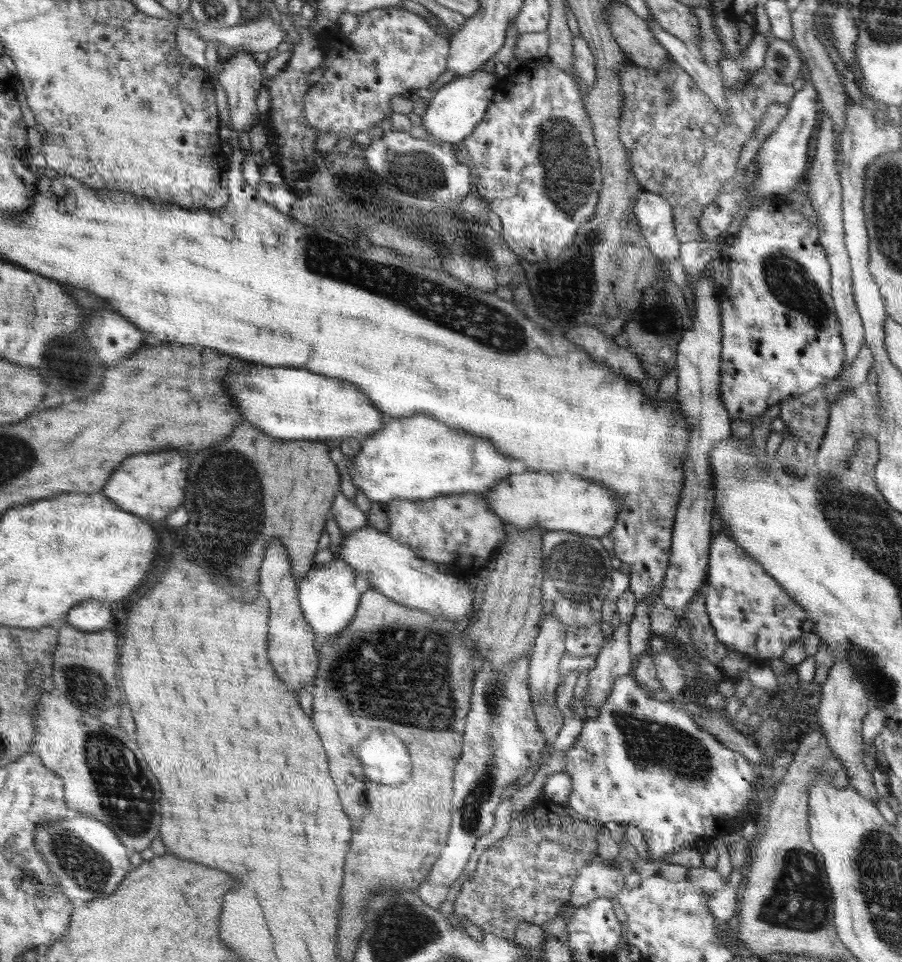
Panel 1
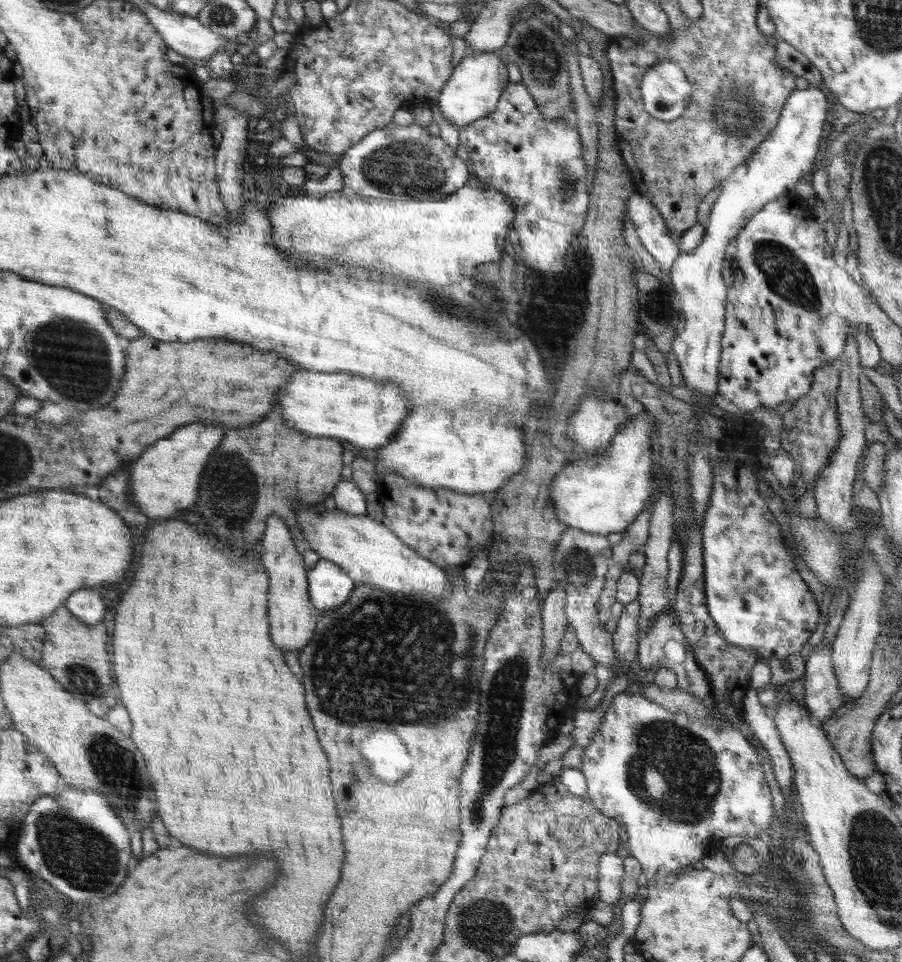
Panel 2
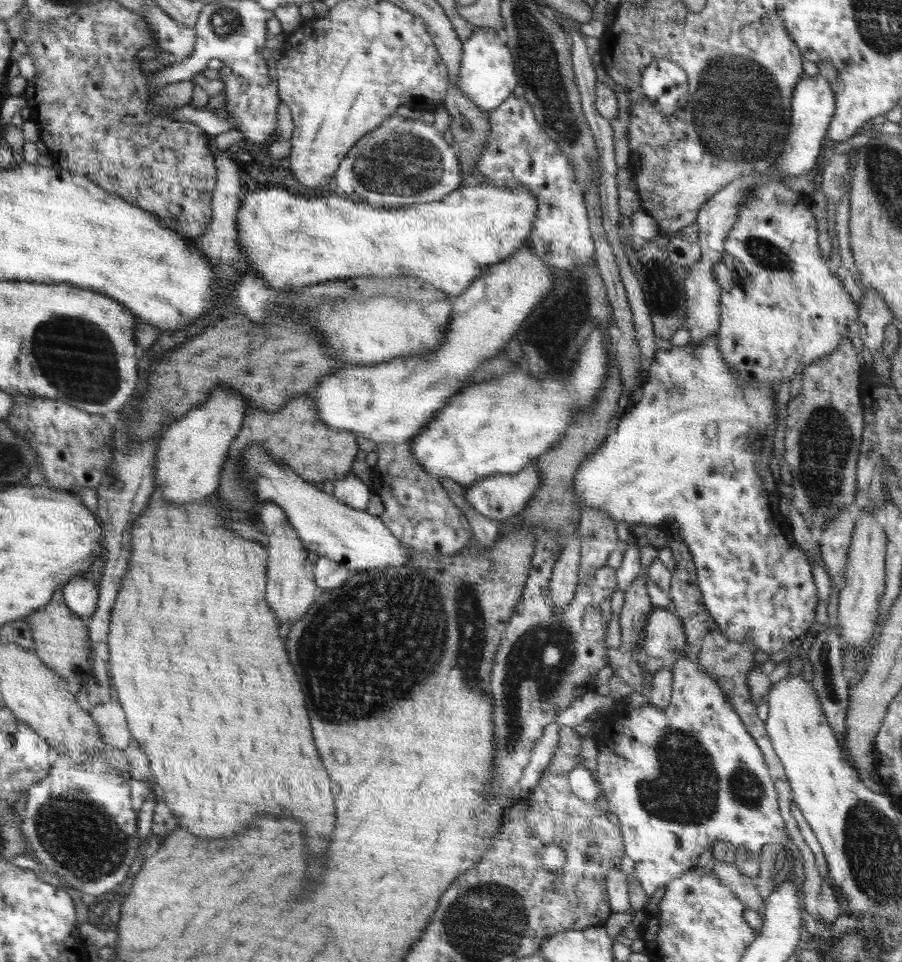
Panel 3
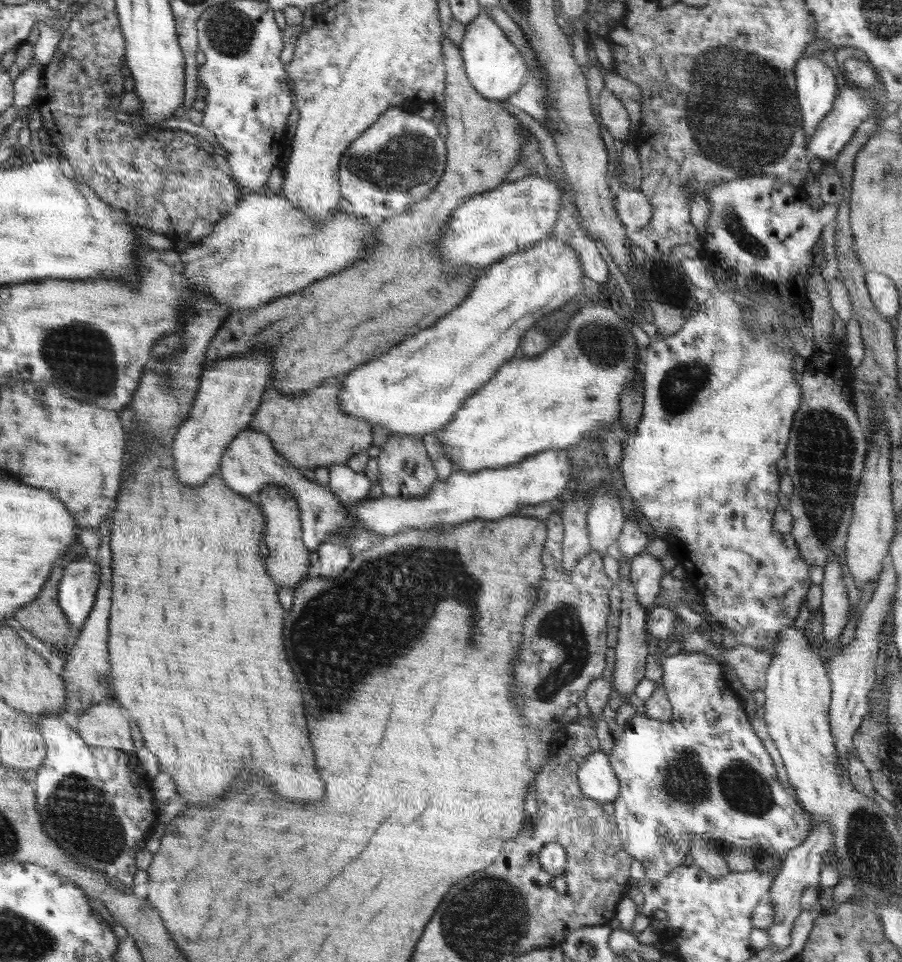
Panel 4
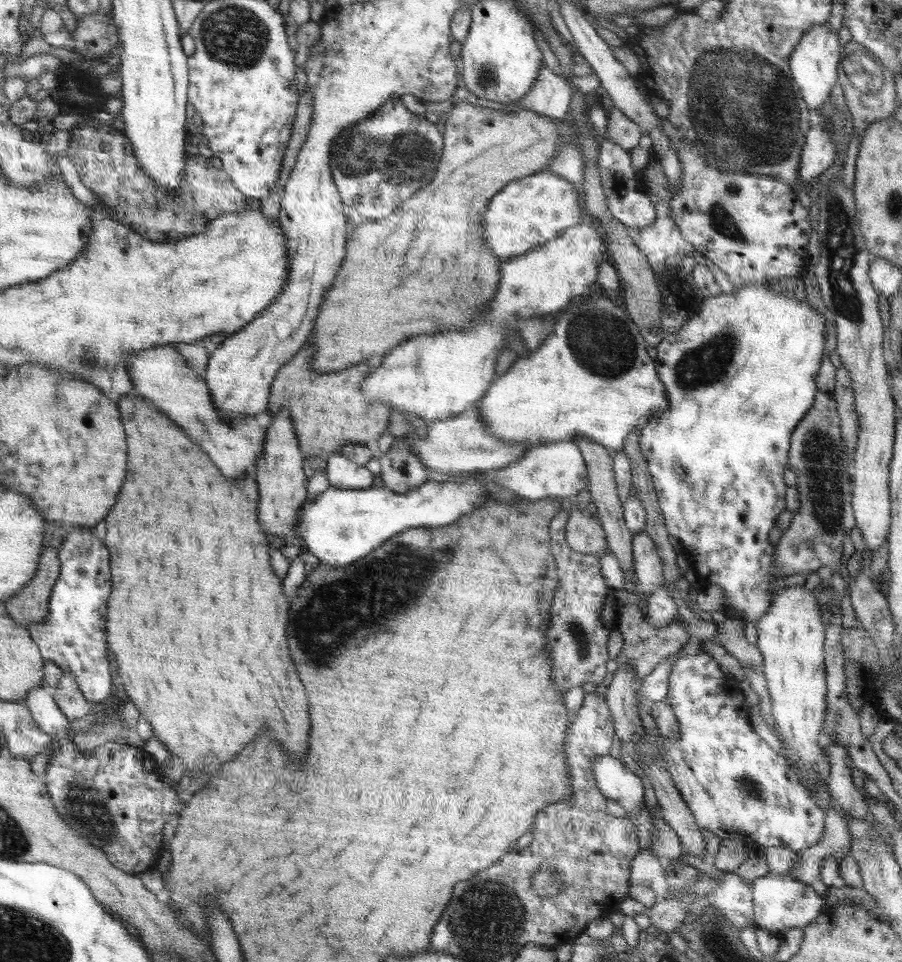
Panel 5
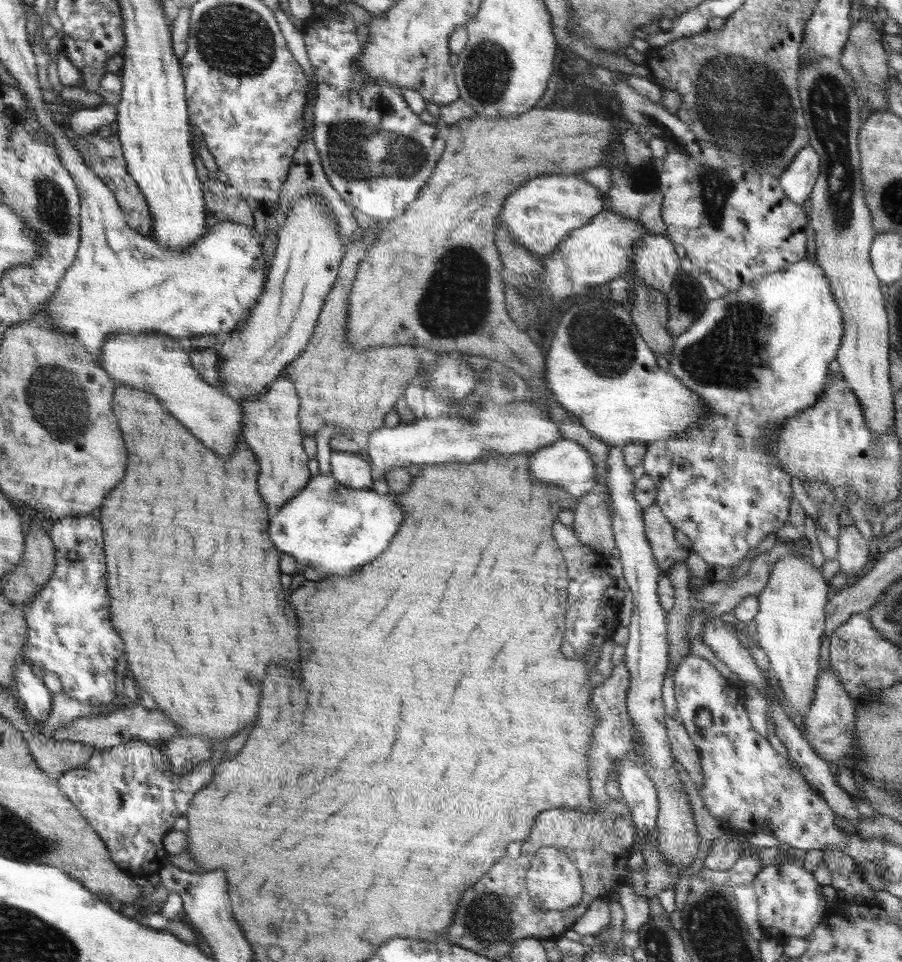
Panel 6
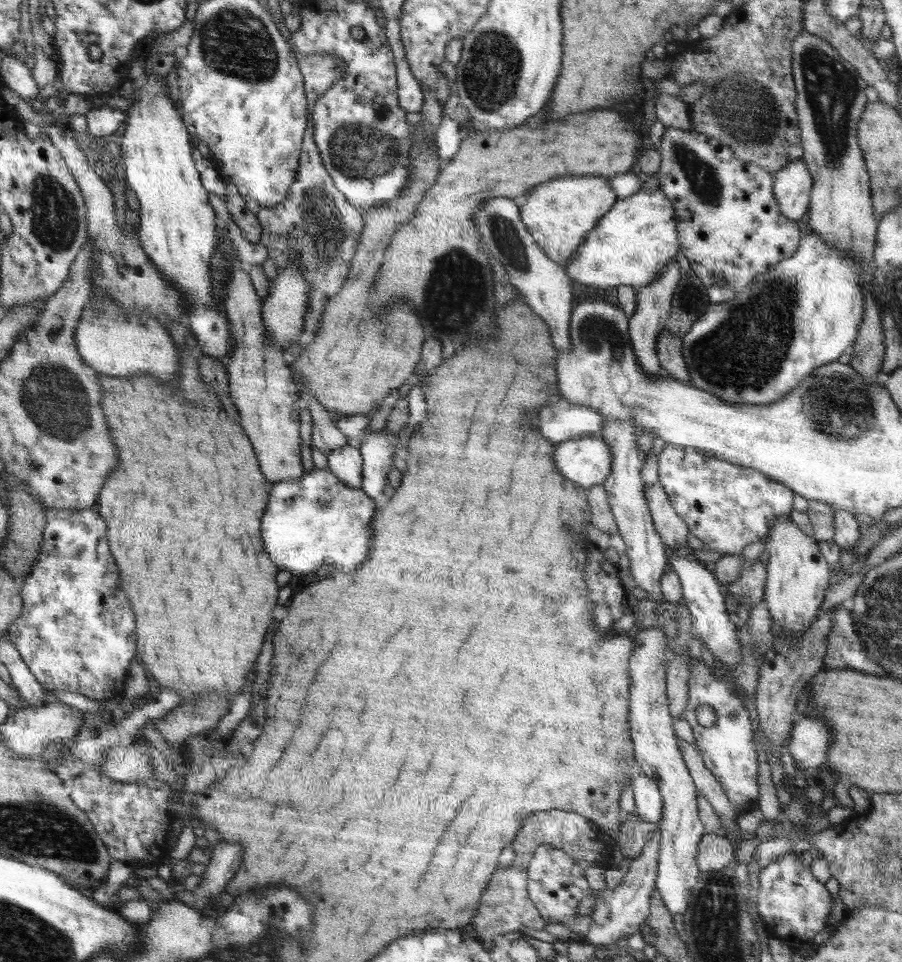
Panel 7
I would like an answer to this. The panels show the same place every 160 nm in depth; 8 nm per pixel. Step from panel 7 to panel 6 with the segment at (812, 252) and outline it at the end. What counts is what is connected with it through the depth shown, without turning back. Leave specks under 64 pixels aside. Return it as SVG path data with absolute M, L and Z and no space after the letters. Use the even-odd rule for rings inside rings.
M808 256L797 263L790 264L782 271L762 275L762 280L755 280L740 288L738 292L729 291L722 298L709 299L704 314L693 322L680 336L677 336L669 354L669 364L674 370L674 376L691 391L703 397L707 414L703 416L703 422L695 424L689 432L683 432L676 438L670 440L654 440L647 442L647 451L642 460L645 473L651 476L657 490L656 504L662 509L664 516L675 526L676 531L683 532L691 541L691 550L707 562L710 568L734 568L740 566L750 549L755 549L770 532L776 532L789 520L789 508L793 499L792 487L790 485L791 475L788 474L779 460L771 454L769 442L775 437L773 434L788 419L792 419L801 410L813 405L824 386L828 366L836 358L840 342L843 337L843 316L838 303L835 301L831 286L825 277L822 267L813 262Z

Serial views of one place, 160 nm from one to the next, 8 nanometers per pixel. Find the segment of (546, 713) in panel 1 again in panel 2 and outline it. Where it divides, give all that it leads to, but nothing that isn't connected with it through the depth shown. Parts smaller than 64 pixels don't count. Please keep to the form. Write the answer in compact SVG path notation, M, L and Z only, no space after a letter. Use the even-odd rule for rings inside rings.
M555 586L548 592L542 603L541 620L543 622L543 641L545 644L543 661L546 664L556 656L558 645L567 627L564 603L566 603L566 597L562 586Z

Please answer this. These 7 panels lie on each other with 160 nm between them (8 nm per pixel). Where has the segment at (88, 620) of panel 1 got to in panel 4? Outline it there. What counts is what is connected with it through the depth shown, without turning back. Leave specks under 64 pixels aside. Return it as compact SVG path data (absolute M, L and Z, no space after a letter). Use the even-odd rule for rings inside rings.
M93 554L67 563L65 577L61 580L59 588L59 599L76 636L96 606L96 592L100 584L101 569L98 568Z

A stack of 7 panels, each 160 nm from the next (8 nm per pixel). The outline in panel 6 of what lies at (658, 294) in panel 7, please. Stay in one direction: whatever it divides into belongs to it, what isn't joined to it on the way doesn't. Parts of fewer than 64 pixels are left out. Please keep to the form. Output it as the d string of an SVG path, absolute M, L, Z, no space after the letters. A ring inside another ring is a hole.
M649 234L643 236L634 248L635 264L631 276L643 280L646 288L667 295L681 268L679 247L666 234Z

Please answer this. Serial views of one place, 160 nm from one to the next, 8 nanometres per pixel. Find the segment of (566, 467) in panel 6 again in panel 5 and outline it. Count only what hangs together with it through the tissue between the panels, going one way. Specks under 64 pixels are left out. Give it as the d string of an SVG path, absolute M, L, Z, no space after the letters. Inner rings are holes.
M557 440L527 450L520 460L495 469L494 480L522 498L538 500L547 496L573 499L586 490L589 478L582 451L575 441Z

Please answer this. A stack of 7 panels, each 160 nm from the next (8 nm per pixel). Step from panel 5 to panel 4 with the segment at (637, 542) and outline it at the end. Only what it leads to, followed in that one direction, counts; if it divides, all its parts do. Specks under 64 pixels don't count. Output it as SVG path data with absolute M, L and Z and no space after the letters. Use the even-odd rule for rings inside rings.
M648 551L632 558L630 582L635 588L638 604L647 611L658 603L661 591L659 583L664 574L661 561L648 554Z

